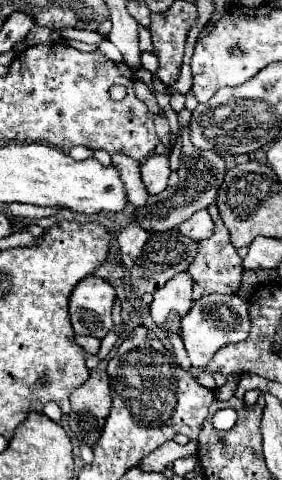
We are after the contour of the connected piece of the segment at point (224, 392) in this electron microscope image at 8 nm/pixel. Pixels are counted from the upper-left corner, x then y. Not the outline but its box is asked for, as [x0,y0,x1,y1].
[215,374,241,400]

